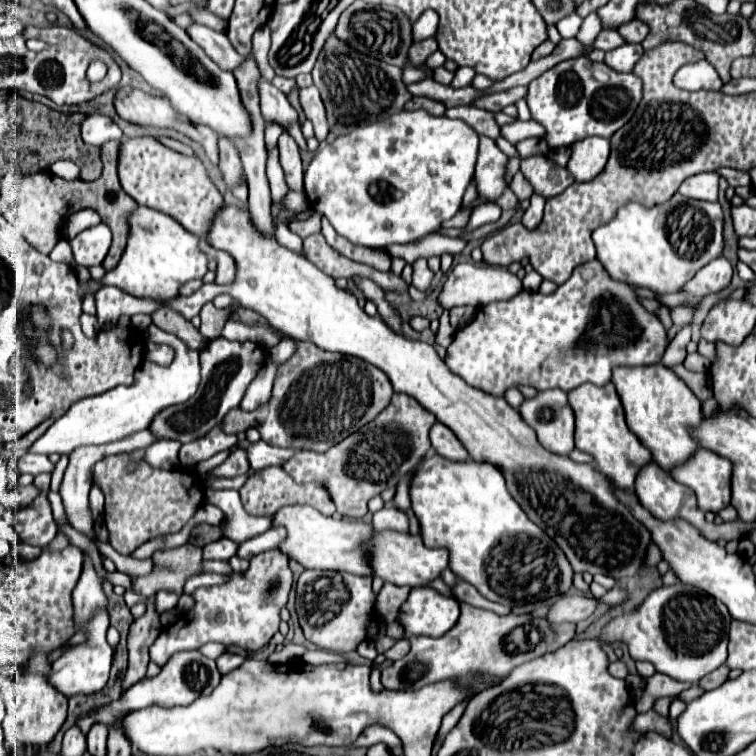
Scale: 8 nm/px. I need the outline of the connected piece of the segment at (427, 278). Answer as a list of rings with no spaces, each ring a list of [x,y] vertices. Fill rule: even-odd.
[[[421,258],[413,264],[413,282],[411,286],[415,286],[421,292],[427,292],[431,288],[431,280],[433,280],[433,270],[427,266],[427,260]]]

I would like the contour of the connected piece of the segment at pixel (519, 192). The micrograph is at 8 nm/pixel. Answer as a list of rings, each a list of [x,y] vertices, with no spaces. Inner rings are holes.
[[[517,172],[517,174],[513,176],[513,180],[511,180],[509,188],[515,192],[515,196],[517,196],[517,200],[519,200],[517,210],[521,210],[521,202],[523,202],[523,200],[527,200],[527,198],[531,198],[531,194],[533,194],[533,190],[531,190],[529,182],[523,178],[523,174],[521,174],[521,172]]]

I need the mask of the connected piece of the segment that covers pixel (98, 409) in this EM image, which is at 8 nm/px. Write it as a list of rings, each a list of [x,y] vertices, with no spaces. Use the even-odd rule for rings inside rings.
[[[151,324],[147,328],[147,338],[157,344],[169,344],[175,348],[175,360],[169,366],[159,366],[155,362],[143,362],[135,372],[135,382],[131,386],[117,386],[113,390],[107,390],[105,394],[83,398],[75,402],[61,418],[57,418],[49,430],[33,442],[29,452],[35,454],[71,454],[71,450],[79,446],[99,446],[109,444],[111,440],[123,440],[139,430],[149,428],[151,418],[155,414],[163,412],[167,406],[183,404],[187,402],[199,388],[201,382],[201,366],[199,366],[199,354],[195,350],[185,348],[185,344],[173,336],[161,330],[159,326]],[[133,420],[133,422],[129,422]],[[119,424],[131,424],[131,426],[119,426]]]

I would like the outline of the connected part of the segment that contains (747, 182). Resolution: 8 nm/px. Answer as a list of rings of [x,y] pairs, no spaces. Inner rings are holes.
[[[719,168],[717,170],[723,178],[727,178],[729,186],[737,188],[737,186],[751,186],[751,176],[743,174],[741,170],[729,170],[729,168]]]

